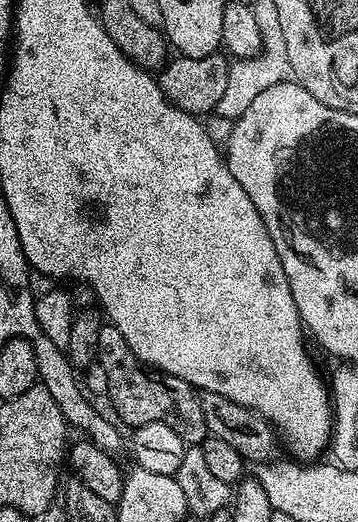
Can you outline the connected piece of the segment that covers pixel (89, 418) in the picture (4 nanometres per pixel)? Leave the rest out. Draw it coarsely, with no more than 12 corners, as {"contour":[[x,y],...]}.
{"contour":[[38,331],[23,333],[38,382],[68,426],[110,453],[120,428],[102,419],[80,385],[66,350]]}

